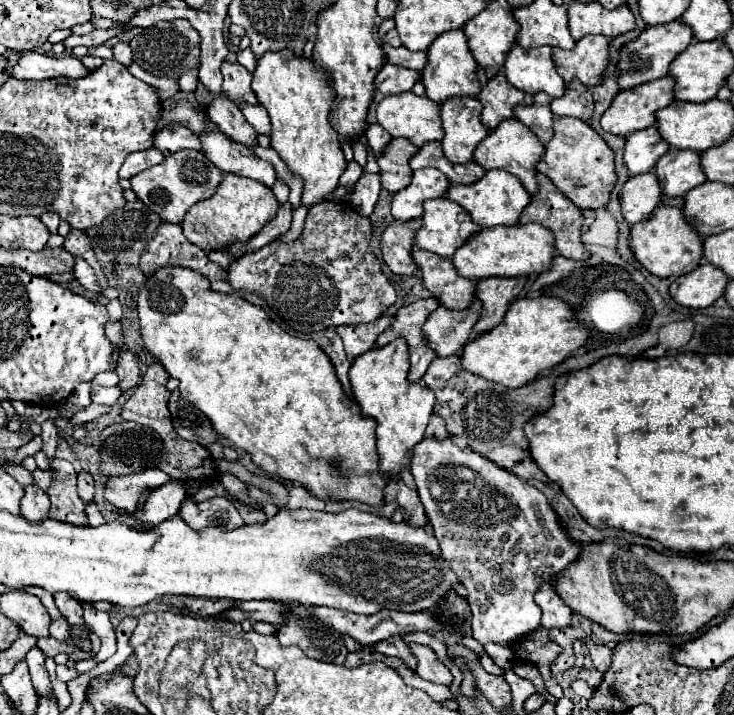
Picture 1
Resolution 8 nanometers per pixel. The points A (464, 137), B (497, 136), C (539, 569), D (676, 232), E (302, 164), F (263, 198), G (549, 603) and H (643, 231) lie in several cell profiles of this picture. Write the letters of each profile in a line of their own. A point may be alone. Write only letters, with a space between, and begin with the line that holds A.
A
B
C
D H
E
F
G

